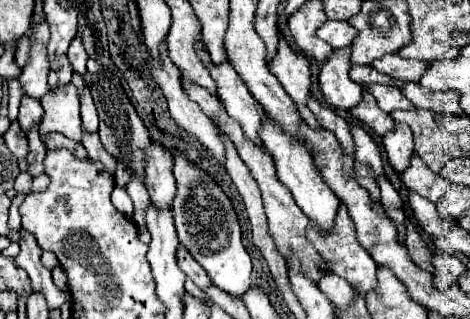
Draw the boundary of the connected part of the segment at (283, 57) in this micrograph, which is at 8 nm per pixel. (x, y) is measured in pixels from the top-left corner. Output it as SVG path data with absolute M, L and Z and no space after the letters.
M280 35L280 41L278 41L276 57L270 63L270 71L278 77L282 87L292 97L302 119L310 127L320 127L320 123L316 121L316 117L312 115L312 111L306 105L308 91L310 91L310 61L302 53L292 51L282 35Z

